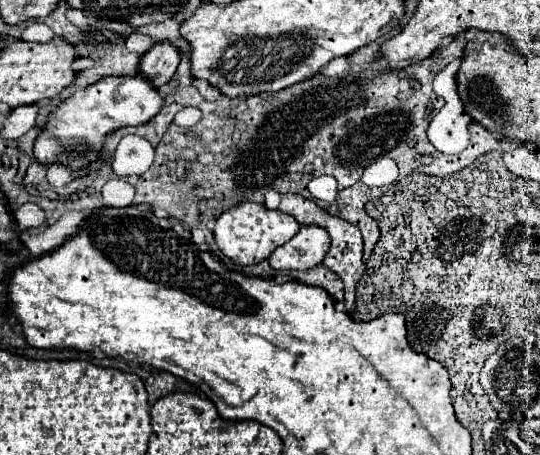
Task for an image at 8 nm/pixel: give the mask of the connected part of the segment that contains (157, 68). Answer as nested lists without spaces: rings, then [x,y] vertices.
[[[157,42],[147,54],[141,58],[141,74],[149,80],[153,80],[155,88],[161,88],[165,82],[169,82],[179,66],[181,52],[171,42]]]

